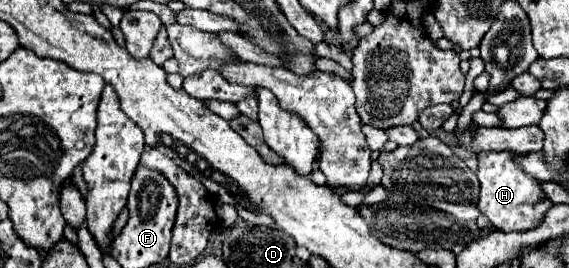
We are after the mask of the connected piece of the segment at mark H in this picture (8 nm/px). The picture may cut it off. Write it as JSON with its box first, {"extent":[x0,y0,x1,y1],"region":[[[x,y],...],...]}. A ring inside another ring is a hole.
{"extent":[478,152,552,232],"region":[[[486,152],[478,154],[478,180],[480,180],[480,212],[494,224],[496,230],[502,232],[524,232],[538,228],[542,224],[544,214],[552,206],[552,202],[542,192],[540,184],[530,178],[516,162],[512,160],[514,152]]]}

